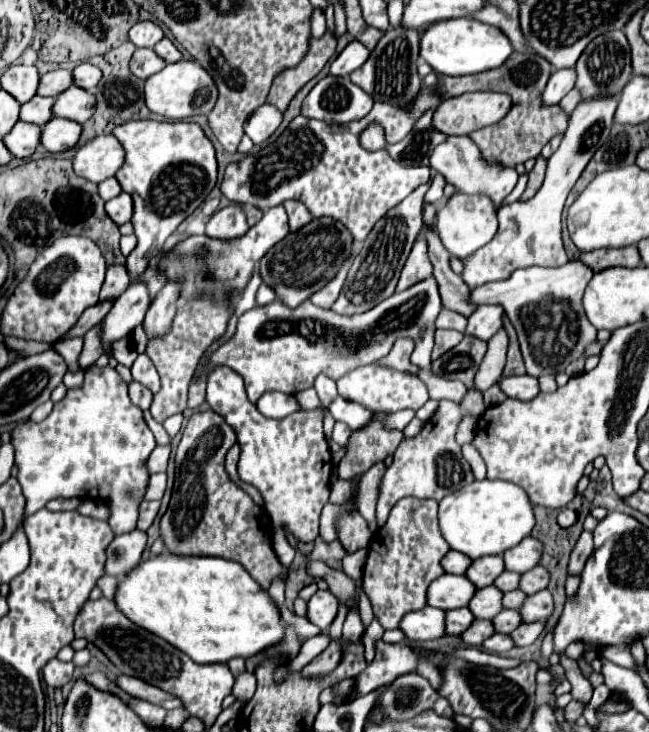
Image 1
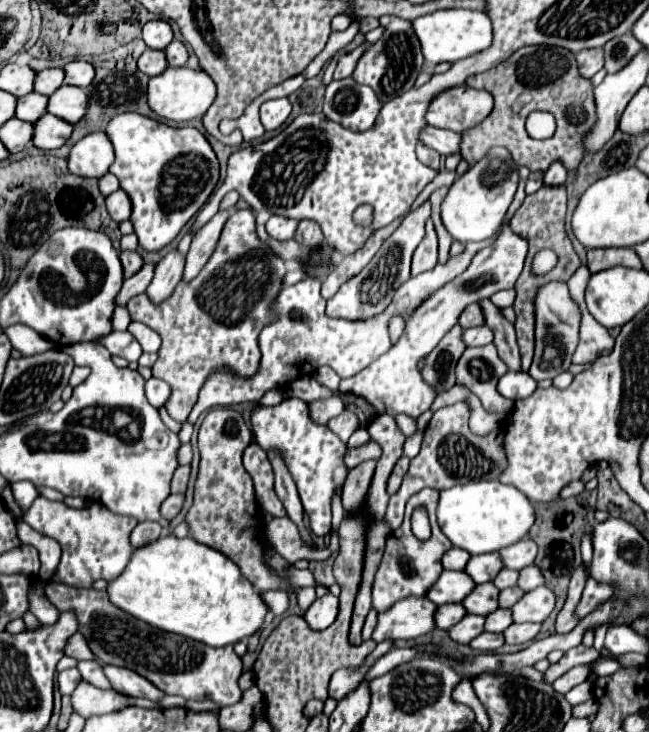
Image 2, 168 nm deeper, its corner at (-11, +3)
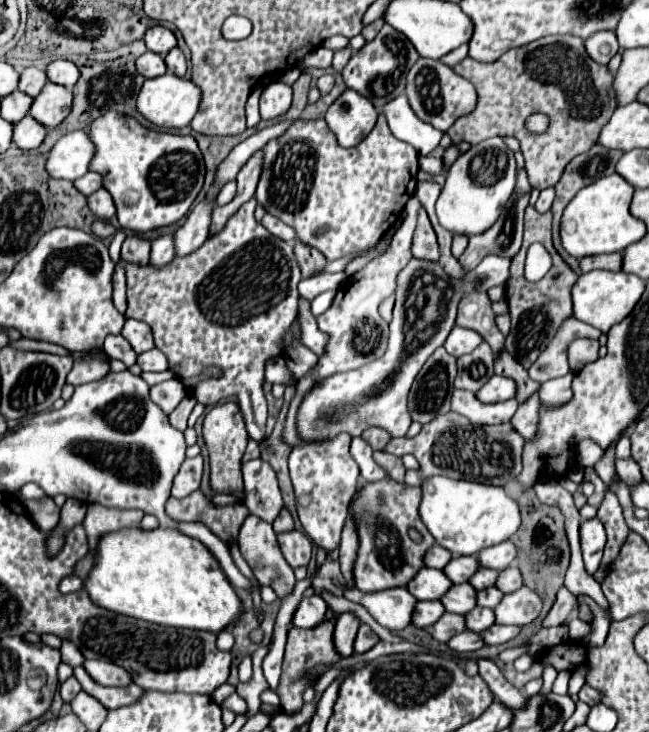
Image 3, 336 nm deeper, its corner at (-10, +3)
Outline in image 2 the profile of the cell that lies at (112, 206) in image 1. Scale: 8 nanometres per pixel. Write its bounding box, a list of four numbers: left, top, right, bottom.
[107,190,131,222]

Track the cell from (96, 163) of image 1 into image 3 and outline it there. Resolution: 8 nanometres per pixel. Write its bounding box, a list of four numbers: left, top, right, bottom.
[46,130,94,180]

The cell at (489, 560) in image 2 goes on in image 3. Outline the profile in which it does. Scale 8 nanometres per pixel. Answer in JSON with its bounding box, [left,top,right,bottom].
[444,556,478,584]

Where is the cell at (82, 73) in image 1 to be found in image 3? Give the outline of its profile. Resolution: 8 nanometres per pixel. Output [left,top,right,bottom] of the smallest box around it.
[46,60,78,88]

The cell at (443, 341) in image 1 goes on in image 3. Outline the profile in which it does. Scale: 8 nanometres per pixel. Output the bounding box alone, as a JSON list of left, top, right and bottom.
[408,348,456,424]

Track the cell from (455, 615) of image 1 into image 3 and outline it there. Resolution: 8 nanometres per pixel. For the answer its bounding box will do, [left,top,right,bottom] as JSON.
[412,600,444,628]

